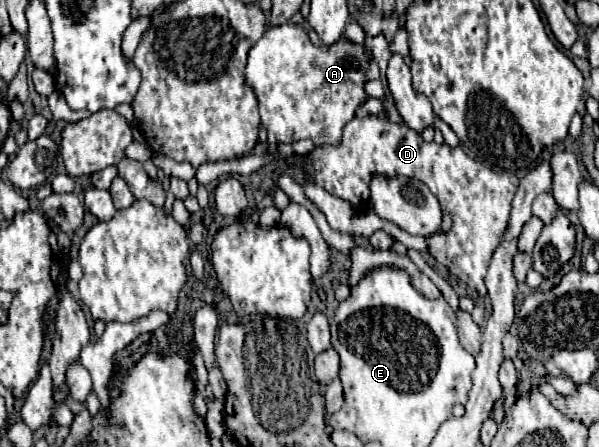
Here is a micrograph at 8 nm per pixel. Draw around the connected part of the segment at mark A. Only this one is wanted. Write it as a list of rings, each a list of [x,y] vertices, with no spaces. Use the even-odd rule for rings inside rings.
[[[284,23],[270,27],[262,39],[248,51],[246,63],[246,83],[254,89],[258,97],[260,123],[268,131],[270,143],[296,143],[300,139],[312,139],[316,145],[338,145],[342,141],[344,125],[354,117],[356,107],[366,99],[364,81],[370,53],[362,47],[346,41],[344,37],[330,47],[316,47],[310,43],[302,25]]]

